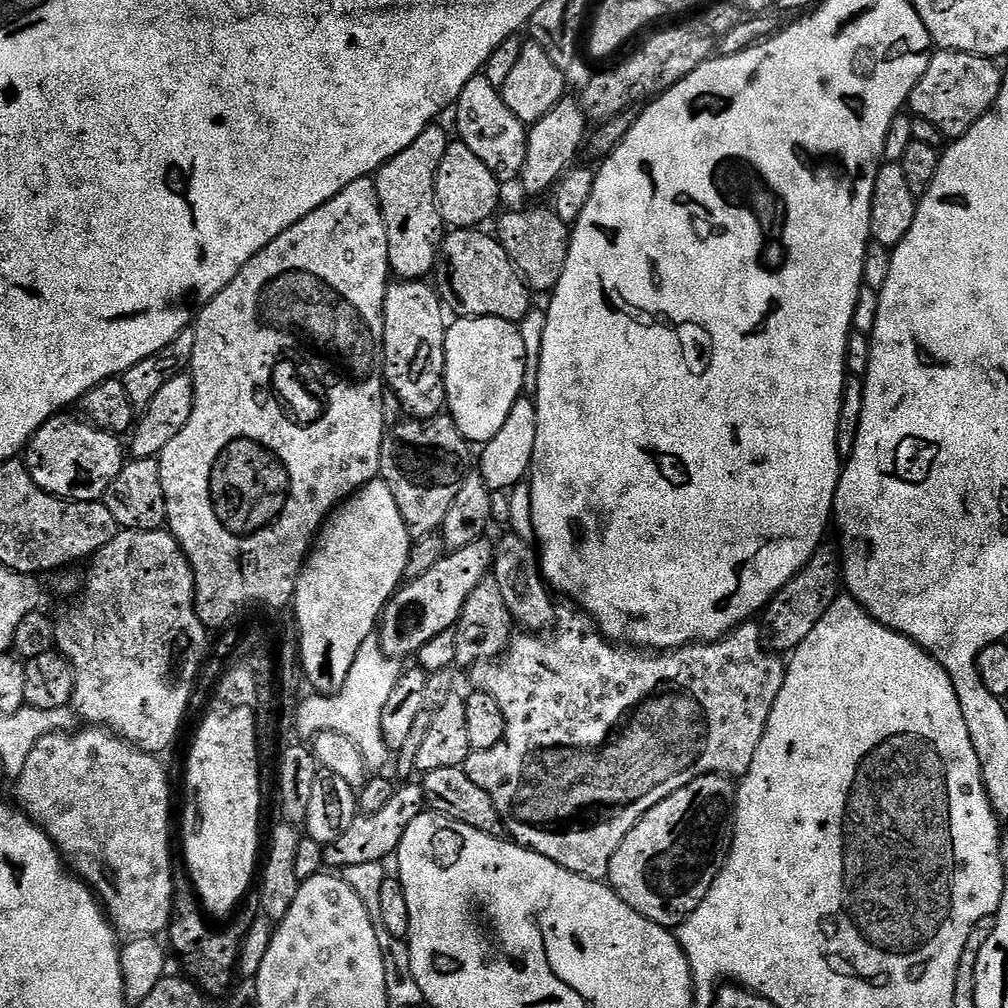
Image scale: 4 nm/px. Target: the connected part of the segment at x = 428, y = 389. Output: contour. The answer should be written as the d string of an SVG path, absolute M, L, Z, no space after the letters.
M393 281L387 290L384 320L384 380L411 419L431 420L446 406L446 310L425 281Z

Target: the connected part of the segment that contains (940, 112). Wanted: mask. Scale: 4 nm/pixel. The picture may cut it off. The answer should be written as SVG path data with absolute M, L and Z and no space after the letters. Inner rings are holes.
M937 51L928 63L926 74L914 86L910 97L910 112L913 117L925 120L932 128L937 128L947 138L966 134L978 118L992 109L992 103L1000 93L1002 73L986 56L974 53Z

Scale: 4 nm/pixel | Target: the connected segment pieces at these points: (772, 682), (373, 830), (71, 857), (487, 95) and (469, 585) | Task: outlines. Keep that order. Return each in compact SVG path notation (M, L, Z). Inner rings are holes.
M572 606L567 607L559 609L554 625L556 636L513 635L508 647L498 658L472 665L471 687L496 699L506 718L506 730L504 740L498 742L498 746L481 752L469 752L468 759L464 761L462 767L470 782L482 786L482 790L486 790L490 798L494 798L494 806L502 818L505 833L515 843L550 858L550 862L558 863L571 873L576 873L587 880L602 882L608 877L610 858L614 858L614 850L622 846L622 838L630 834L630 830L634 830L634 826L651 808L658 806L658 802L670 798L670 794L690 786L690 782L703 776L715 774L729 778L743 778L746 775L750 770L750 762L754 762L754 750L758 750L758 742L762 742L770 710L774 710L774 698L778 698L778 690L782 690L786 664L779 655L773 654L766 647L761 625L759 623L756 625L756 622L740 625L736 631L729 632L723 640L713 640L707 644L687 644L685 648L674 648L653 654L648 650L617 646L607 636L601 634L588 613ZM548 664L560 664L560 672Z
M404 782L397 787L390 802L386 802L383 810L366 816L358 814L350 822L350 826L346 826L346 830L342 830L339 838L334 838L334 842L323 845L324 862L330 867L327 869L343 870L372 863L383 865L387 856L388 859L395 857L398 846L402 842L402 834L406 834L406 826L410 826L410 822L414 822L414 818L418 818L426 811L423 787L419 783L408 783L412 782Z
M88 726L81 730L72 730L67 734L55 732L34 750L30 750L30 758L26 758L26 766L22 774L15 777L16 800L15 807L19 808L23 815L32 820L52 839L54 846L60 852L60 859L75 875L79 876L89 888L96 894L107 917L112 925L113 932L121 941L127 942L134 939L146 939L148 937L159 937L168 927L168 920L172 917L172 894L174 891L174 879L172 880L172 792L168 789L168 776L164 768L159 764L157 757L150 752L142 752L132 747L127 740L121 740L119 736L99 726Z
M482 74L468 80L454 106L461 143L470 146L478 158L490 167L496 179L507 184L517 181L523 170L520 162L520 142L528 142L527 127L505 104L503 95Z
M485 538L464 549L449 551L438 566L422 574L422 578L408 580L397 588L378 621L381 650L389 659L403 661L404 656L415 657L430 638L438 638L438 634L455 629L466 598L470 598L474 586L481 584L493 571L494 544L490 540Z

